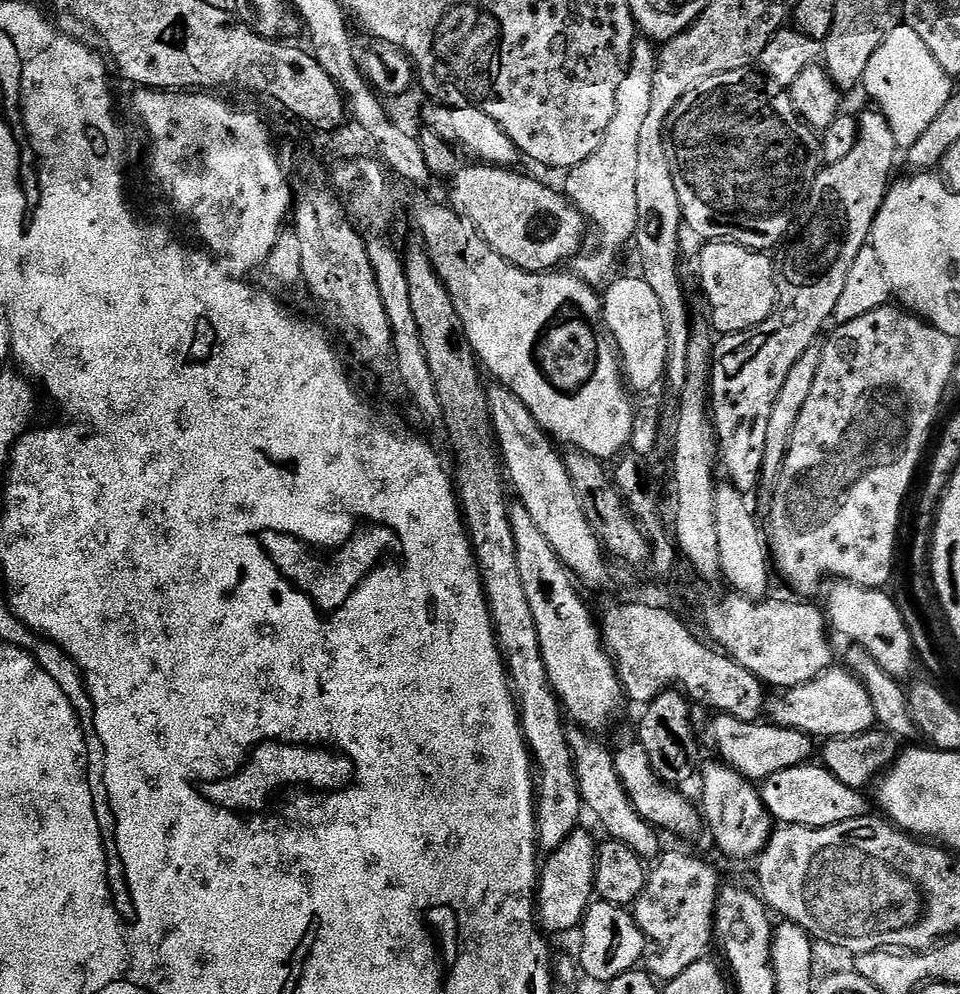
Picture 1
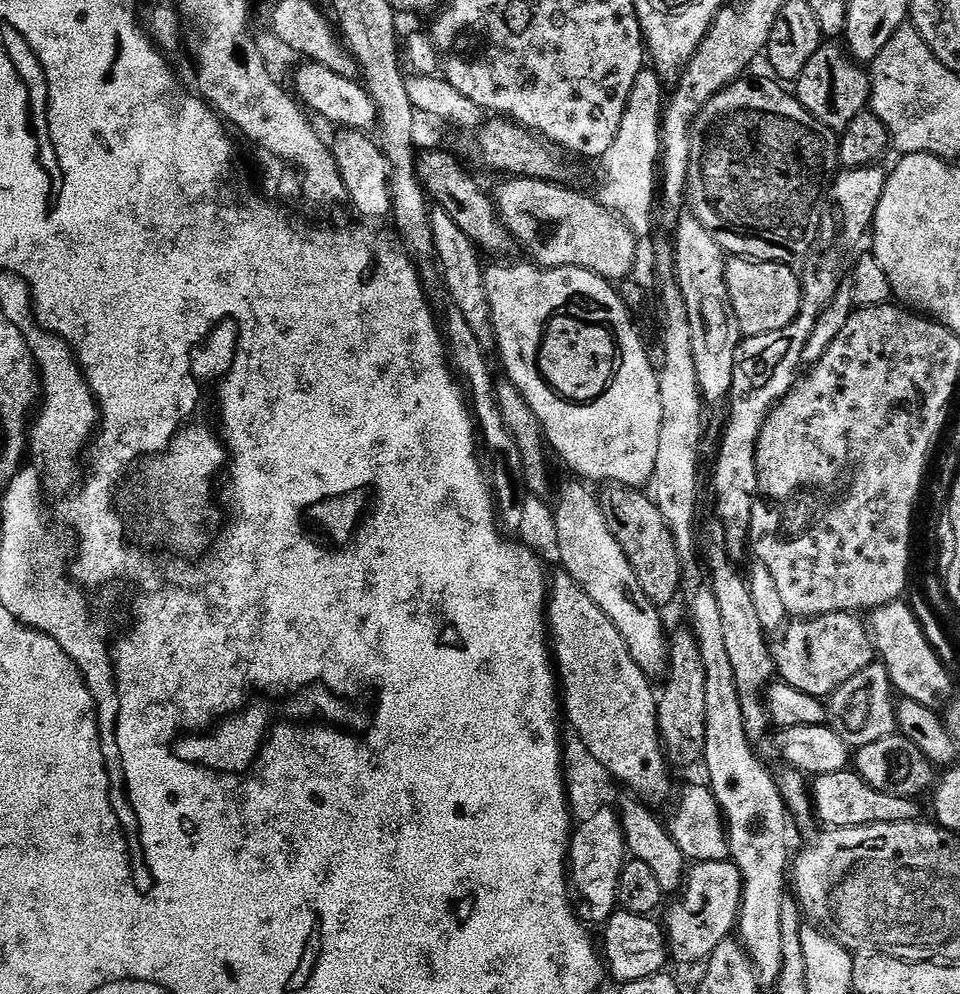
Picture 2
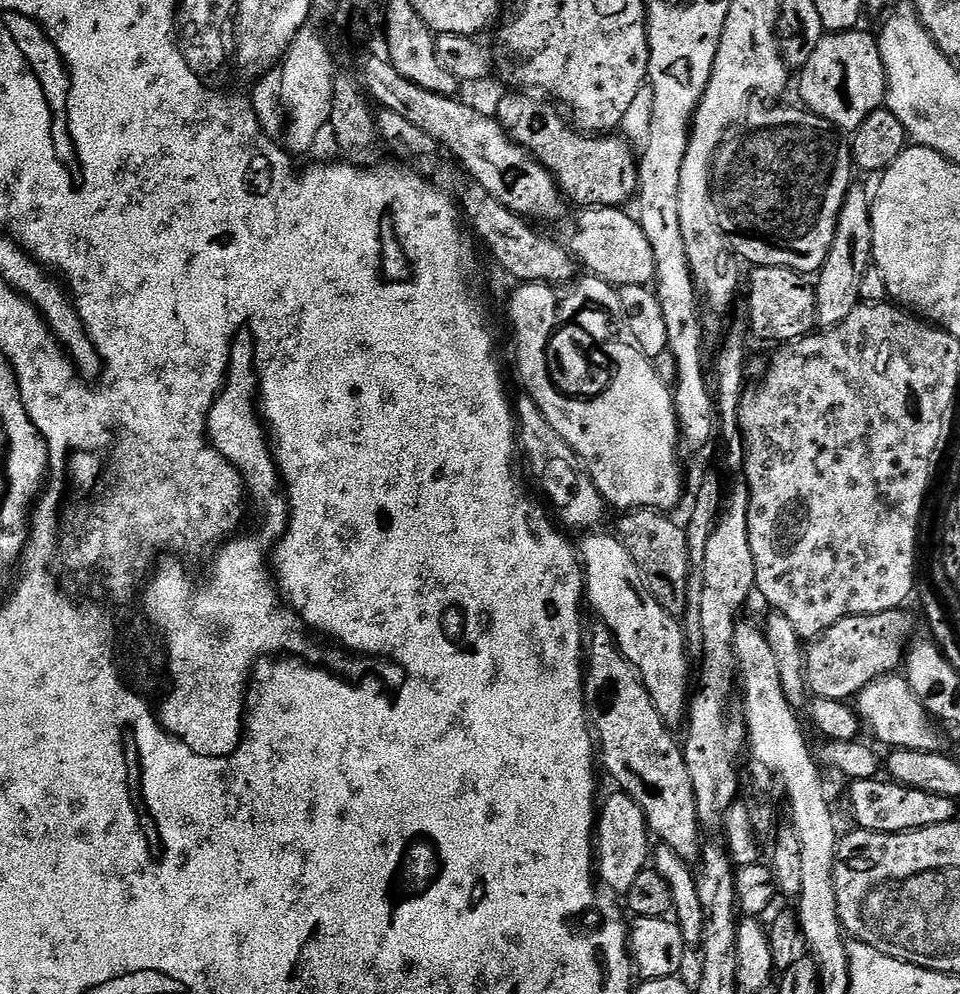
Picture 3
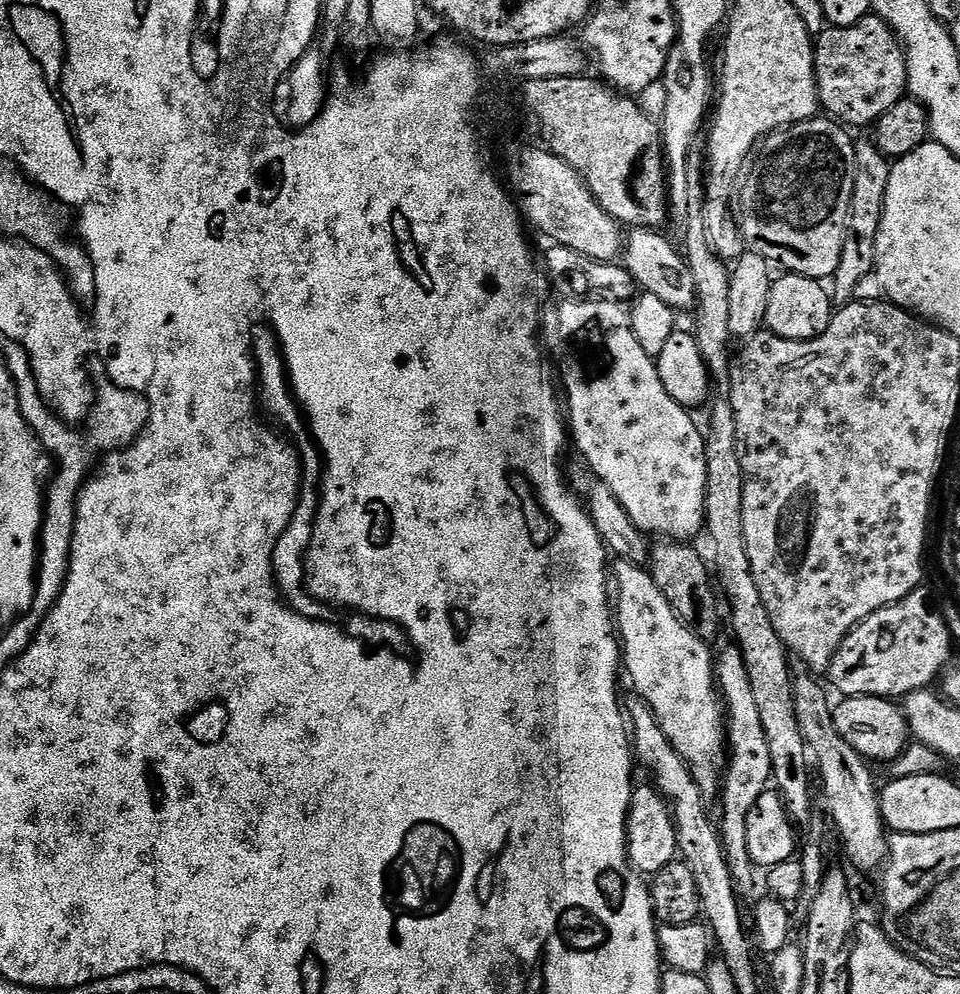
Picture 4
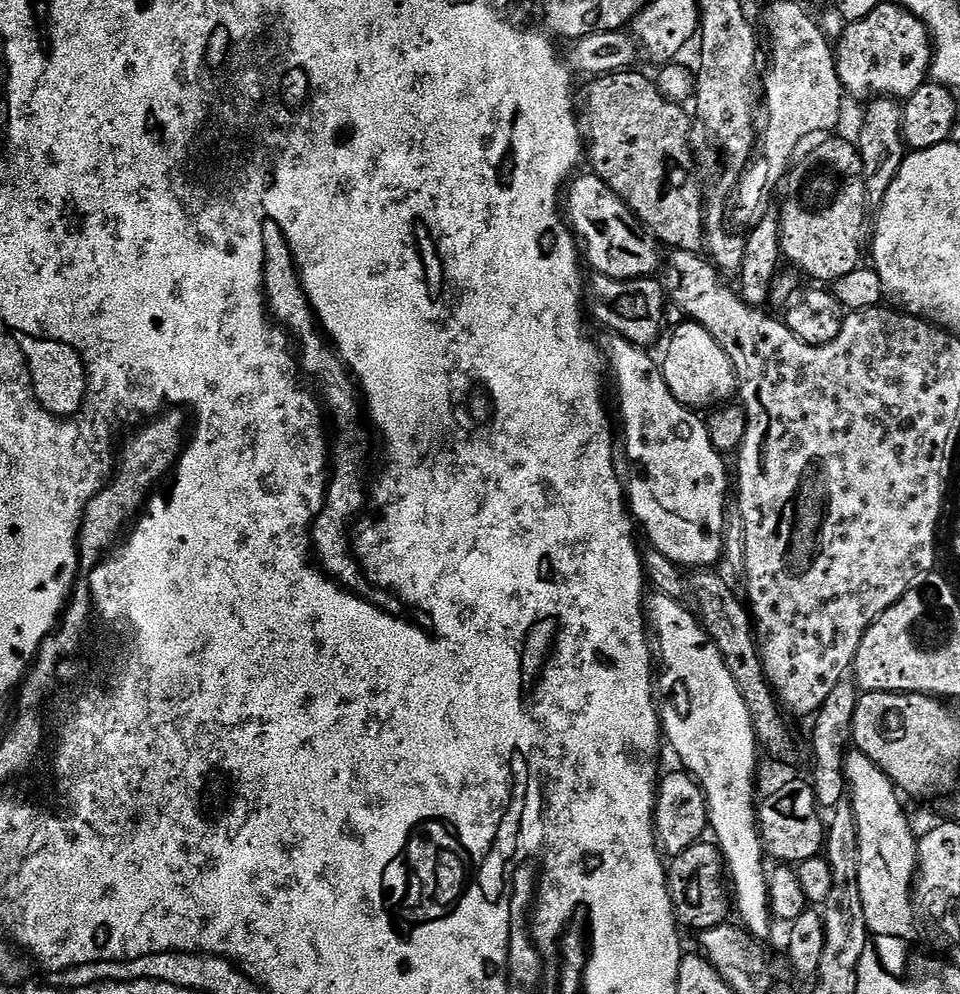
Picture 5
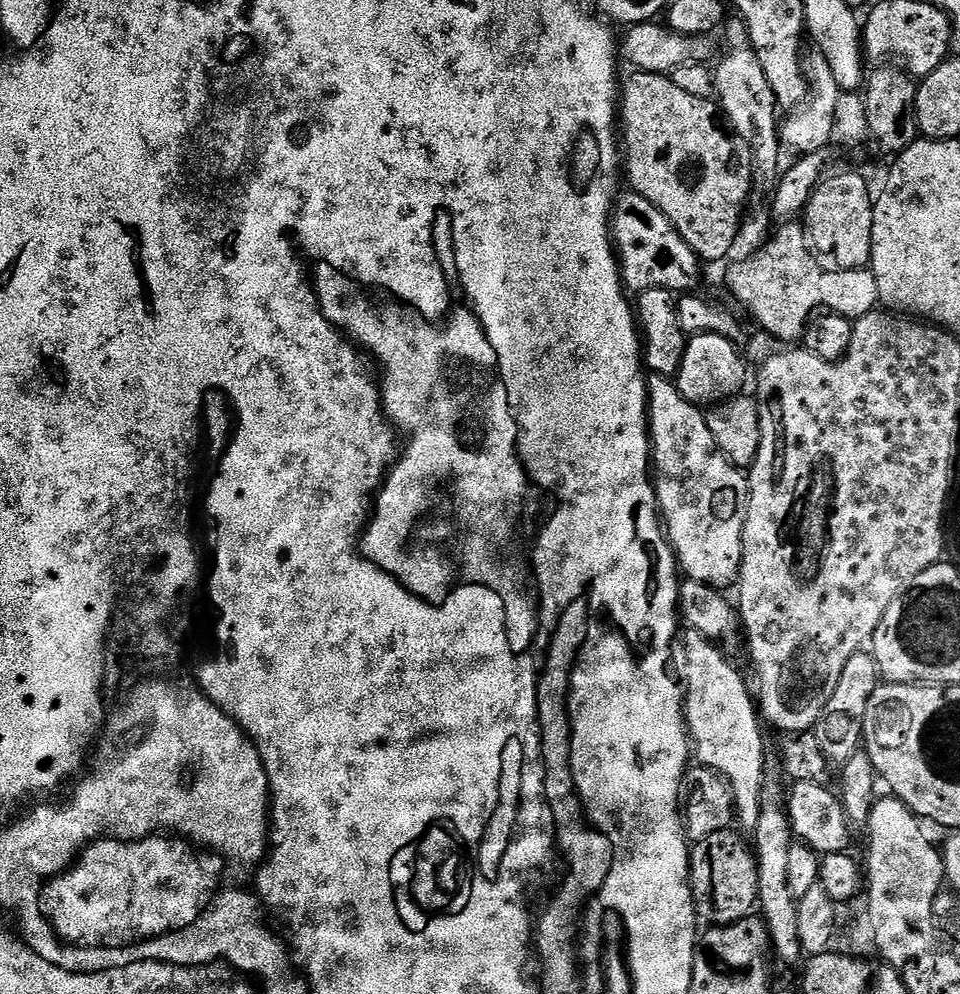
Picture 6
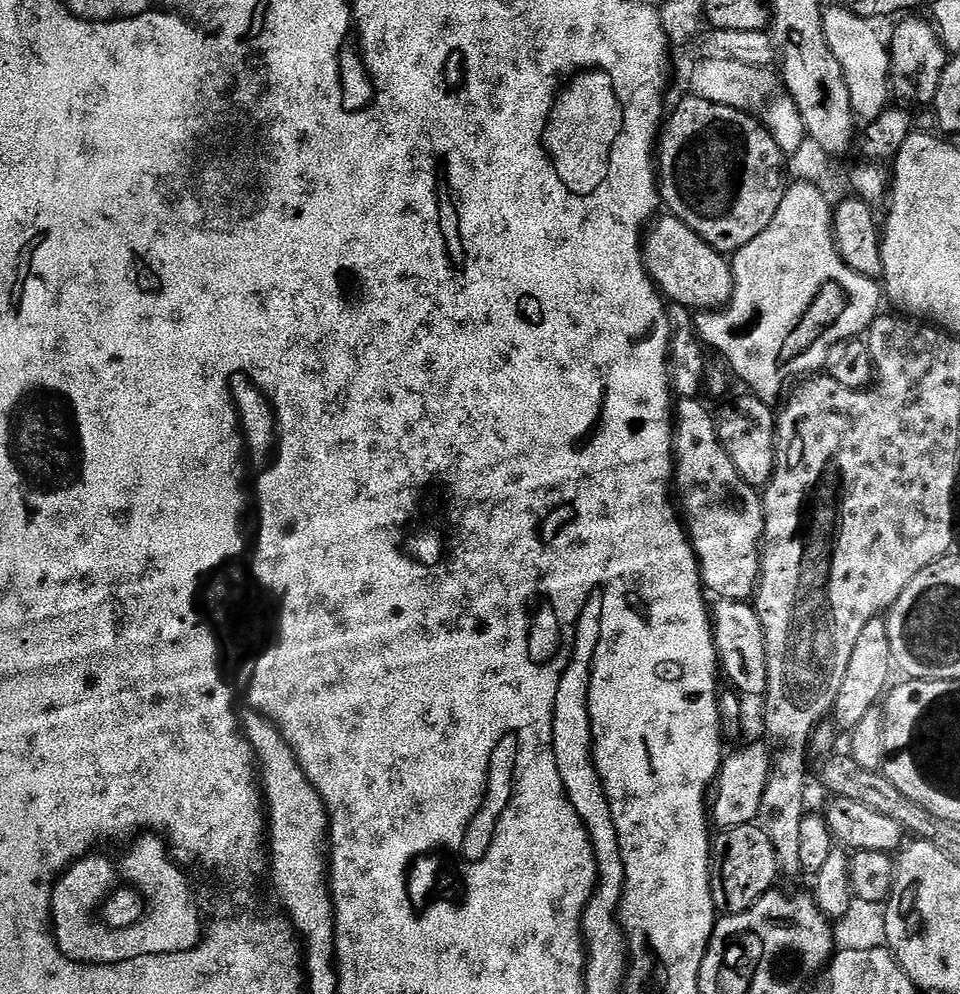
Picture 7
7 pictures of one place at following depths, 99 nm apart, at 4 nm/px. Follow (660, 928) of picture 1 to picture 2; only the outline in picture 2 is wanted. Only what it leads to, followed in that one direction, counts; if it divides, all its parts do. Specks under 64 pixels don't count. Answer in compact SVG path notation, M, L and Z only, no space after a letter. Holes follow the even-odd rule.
M731 859L693 863L678 892L680 900L673 902L668 917L662 920L671 959L680 964L703 965L714 950L718 950L718 942L733 935L740 919L743 897L744 879Z

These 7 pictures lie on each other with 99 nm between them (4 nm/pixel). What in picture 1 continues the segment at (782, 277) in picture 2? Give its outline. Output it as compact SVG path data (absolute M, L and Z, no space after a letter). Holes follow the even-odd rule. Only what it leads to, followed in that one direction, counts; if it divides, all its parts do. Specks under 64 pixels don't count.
M705 243L698 256L698 276L710 306L711 325L721 335L736 335L756 328L772 316L777 294L774 264L765 253L751 252L737 244Z

